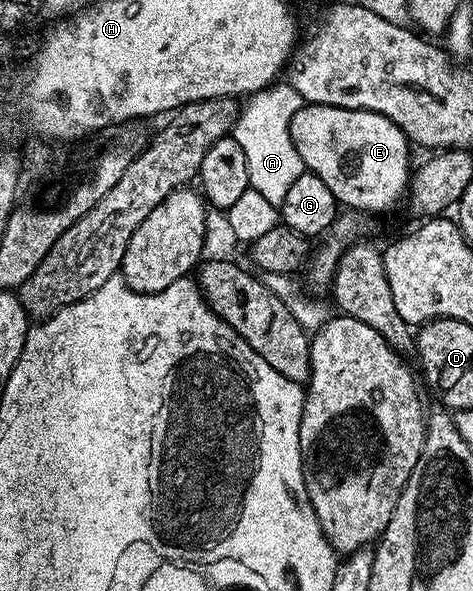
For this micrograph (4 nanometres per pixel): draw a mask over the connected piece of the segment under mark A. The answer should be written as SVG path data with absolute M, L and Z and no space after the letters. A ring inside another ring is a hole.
M276 83L260 93L252 93L246 98L235 120L233 136L241 148L245 150L245 160L249 163L249 183L252 189L261 191L269 203L282 206L289 187L301 179L305 172L301 155L293 143L291 120L305 102L303 96L289 83ZM247 101L247 105L246 105Z

